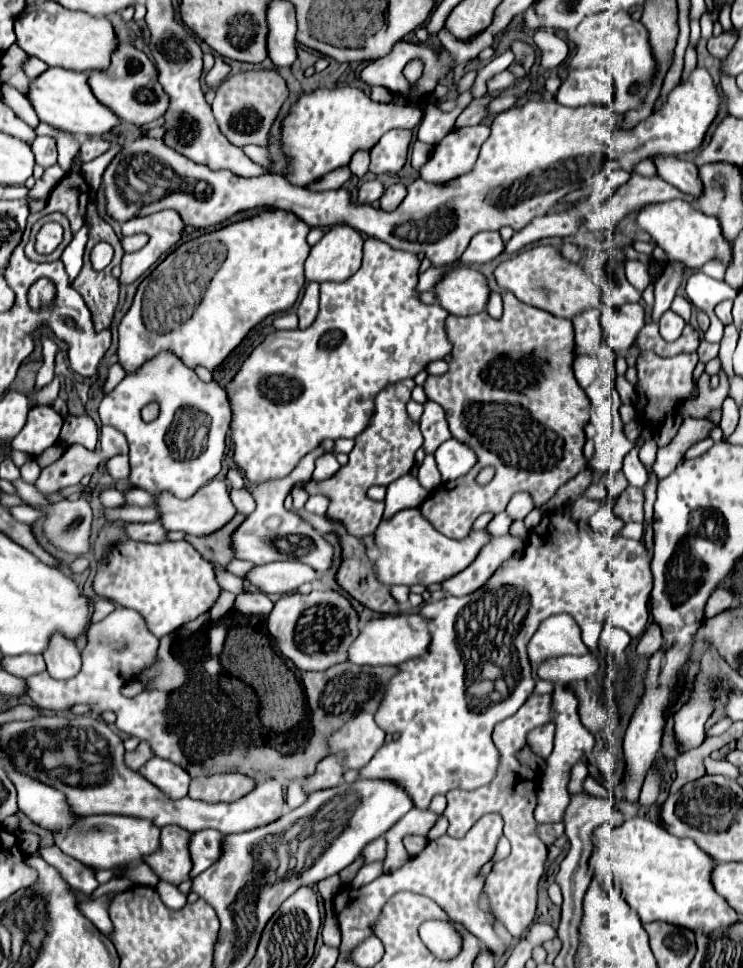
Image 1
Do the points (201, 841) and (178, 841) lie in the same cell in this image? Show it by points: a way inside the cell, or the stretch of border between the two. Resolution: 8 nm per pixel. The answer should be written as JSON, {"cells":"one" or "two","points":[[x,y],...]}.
{"cells":"two","points":[[189,879],[189,875],[193,866],[193,864],[191,863],[189,843],[192,839],[193,833]]}

